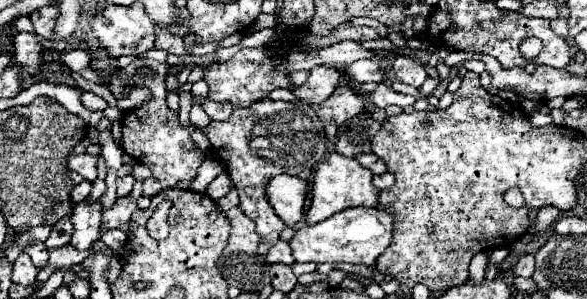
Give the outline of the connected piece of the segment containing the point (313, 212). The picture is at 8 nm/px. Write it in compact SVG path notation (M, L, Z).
M331 153L329 159L319 163L317 167L319 169L315 171L315 177L313 177L313 199L311 199L311 207L305 215L305 223L315 225L347 207L359 207L359 205L375 207L377 205L379 189L375 189L371 183L373 173L369 169L365 169L361 163L357 163L355 159L343 157L339 153Z

